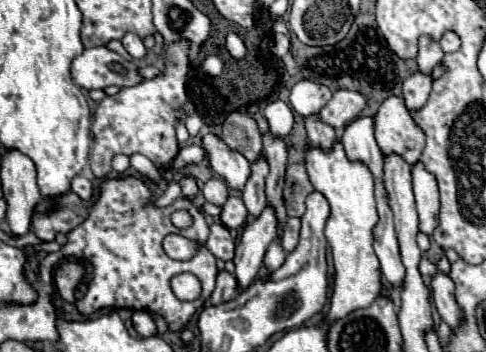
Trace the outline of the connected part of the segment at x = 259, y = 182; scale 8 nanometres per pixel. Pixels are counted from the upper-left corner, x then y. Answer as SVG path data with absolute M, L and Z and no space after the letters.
M261 158L261 160L253 162L253 164L251 164L251 170L253 170L253 174L251 174L249 182L247 182L245 188L243 188L241 198L243 198L249 214L251 214L253 218L257 218L257 216L261 214L261 210L265 210L265 206L267 206L267 204L265 204L265 176L267 176L267 172L269 172L267 160Z

